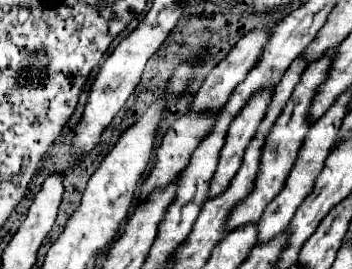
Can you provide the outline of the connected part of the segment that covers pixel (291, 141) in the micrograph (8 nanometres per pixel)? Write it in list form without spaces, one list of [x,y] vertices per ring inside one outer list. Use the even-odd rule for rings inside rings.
[[[330,51],[326,57],[310,63],[308,69],[302,73],[298,87],[294,87],[294,95],[290,97],[290,103],[282,109],[282,115],[278,117],[278,121],[274,123],[274,127],[266,135],[266,141],[262,147],[258,179],[254,179],[254,191],[246,199],[242,199],[242,203],[238,203],[238,207],[234,207],[234,211],[230,211],[230,223],[226,223],[230,227],[230,231],[234,231],[236,227],[244,227],[246,223],[256,223],[260,219],[262,211],[266,209],[266,205],[274,199],[274,195],[278,195],[278,191],[282,191],[288,173],[294,167],[294,161],[296,161],[298,149],[304,141],[304,135],[310,129],[310,121],[306,119],[308,111],[310,111],[310,103],[318,91],[318,85],[326,79],[326,71],[328,71],[332,57],[334,57],[334,51]]]

